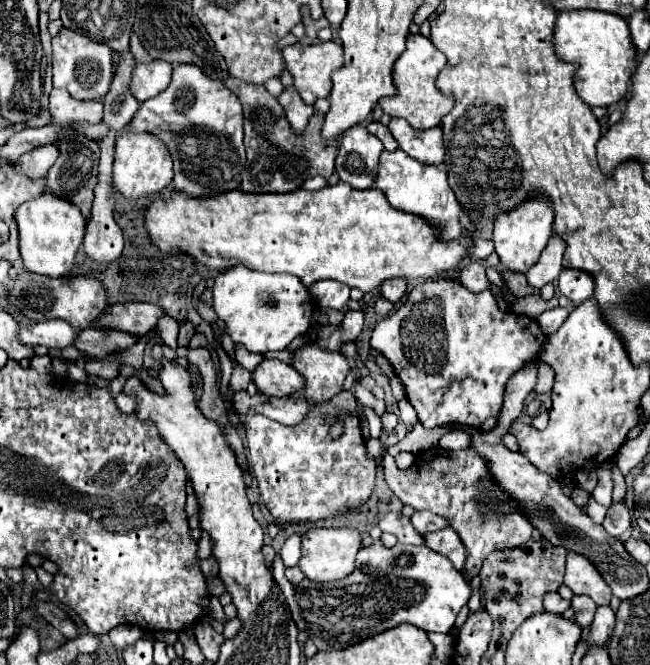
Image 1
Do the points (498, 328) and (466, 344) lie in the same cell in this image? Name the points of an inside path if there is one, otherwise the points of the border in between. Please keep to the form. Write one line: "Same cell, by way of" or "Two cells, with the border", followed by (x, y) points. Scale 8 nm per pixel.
Same cell, by way of (497, 326)

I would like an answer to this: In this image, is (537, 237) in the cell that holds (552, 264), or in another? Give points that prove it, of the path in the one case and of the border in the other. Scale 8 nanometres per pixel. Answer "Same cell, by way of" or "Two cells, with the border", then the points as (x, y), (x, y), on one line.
Two cells, with the border (525, 274), (532, 268), (532, 265), (538, 262), (542, 251), (546, 248), (553, 234)

